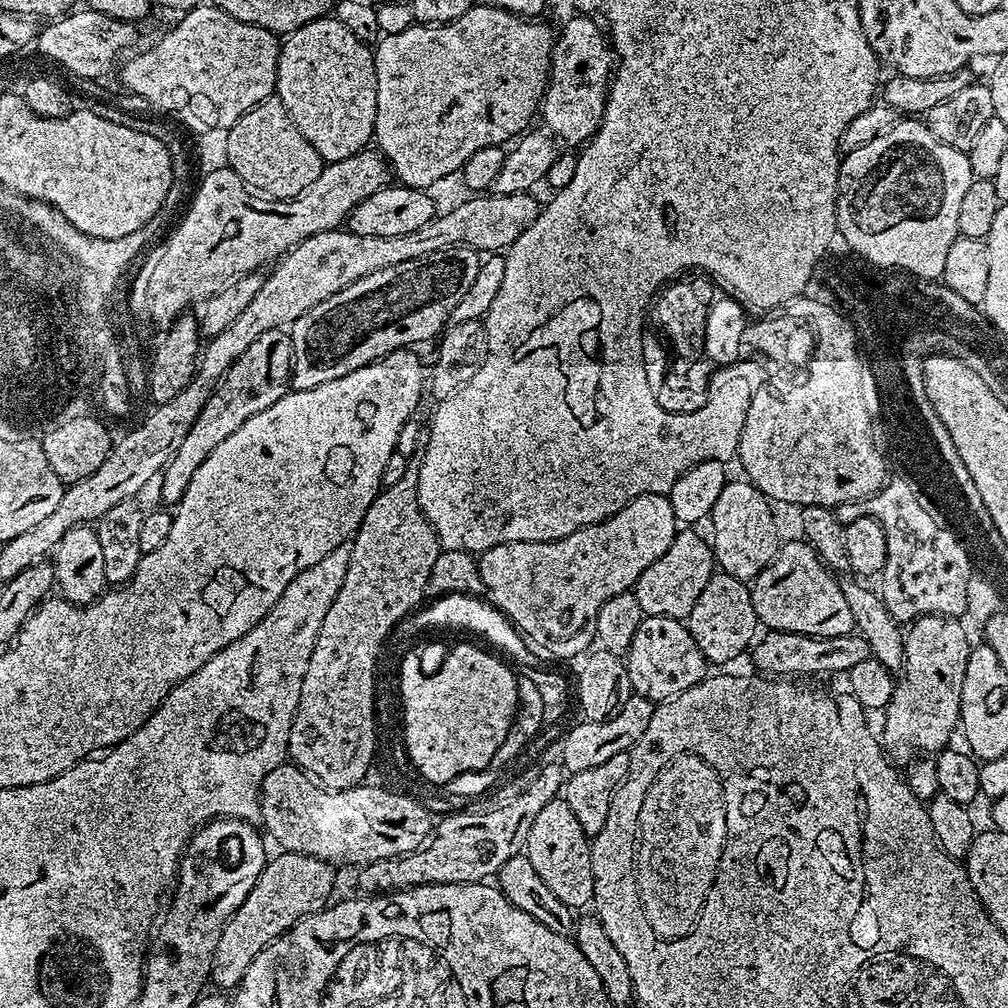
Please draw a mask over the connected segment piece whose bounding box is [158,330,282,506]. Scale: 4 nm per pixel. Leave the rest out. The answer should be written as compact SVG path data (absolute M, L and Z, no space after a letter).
M279 331L262 334L241 356L233 360L231 366L225 370L223 376L216 382L216 387L208 394L208 400L202 406L196 420L190 426L188 433L178 441L173 453L168 457L168 463L162 469L159 477L160 496L175 506L186 494L186 486L190 486L190 478L194 478L194 470L206 462L206 458L216 449L238 426L245 424L254 414L274 406L282 395L282 388L276 385L272 377L272 347L280 340Z

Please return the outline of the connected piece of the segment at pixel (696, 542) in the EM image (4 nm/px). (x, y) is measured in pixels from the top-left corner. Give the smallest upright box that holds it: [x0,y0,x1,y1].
[635,530,714,618]

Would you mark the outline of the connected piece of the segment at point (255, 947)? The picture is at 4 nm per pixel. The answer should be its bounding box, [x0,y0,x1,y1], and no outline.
[210,850,336,989]

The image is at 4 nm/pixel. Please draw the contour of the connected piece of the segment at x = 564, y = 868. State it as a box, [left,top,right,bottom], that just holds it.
[526,798,596,910]

